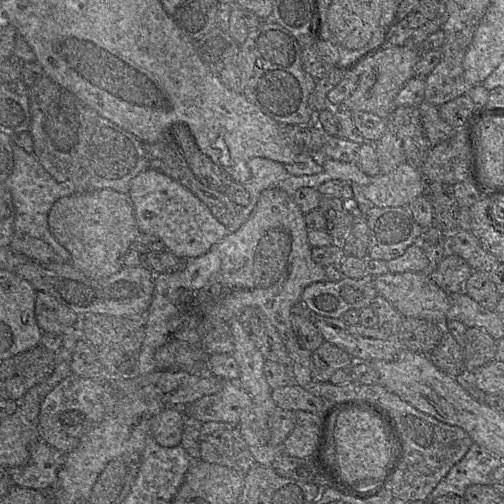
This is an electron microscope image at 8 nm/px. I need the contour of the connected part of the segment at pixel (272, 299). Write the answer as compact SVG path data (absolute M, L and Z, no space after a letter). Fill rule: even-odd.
M267 189L260 194L249 218L236 231L229 232L205 254L184 260L179 270L155 274L152 300L144 316L145 336L131 375L140 377L156 371L155 354L168 341L180 340L193 345L202 345L203 336L215 324L239 317L247 307L255 307L277 329L292 358L291 372L294 383L306 389L312 381L312 352L302 346L295 334L291 309L301 301L301 294L309 284L326 280L325 269L312 260L312 247L308 242L307 232L304 214L294 200L280 189Z

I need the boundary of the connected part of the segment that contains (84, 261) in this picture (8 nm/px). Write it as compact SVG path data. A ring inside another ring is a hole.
M112 189L73 193L60 198L48 213L48 225L57 242L70 252L71 265L94 279L118 272L123 267L124 254L140 234L128 193Z

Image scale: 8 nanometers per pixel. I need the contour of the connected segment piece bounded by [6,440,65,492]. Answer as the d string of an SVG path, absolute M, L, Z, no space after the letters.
M39 440L30 446L30 459L25 466L6 468L15 485L39 491L54 487L65 454Z

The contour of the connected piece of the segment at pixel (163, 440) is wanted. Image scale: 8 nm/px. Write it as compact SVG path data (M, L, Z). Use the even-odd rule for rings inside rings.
M164 408L151 420L150 434L162 447L180 444L186 416L182 408Z

